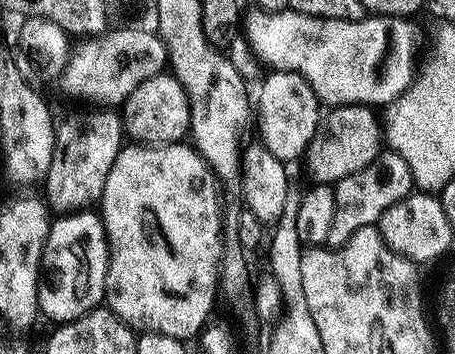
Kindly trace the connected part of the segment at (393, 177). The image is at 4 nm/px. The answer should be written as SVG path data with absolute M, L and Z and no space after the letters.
M383 152L378 155L375 162L368 164L368 168L360 168L360 172L352 172L352 176L344 176L340 181L333 183L333 188L336 200L336 216L332 216L332 232L328 232L328 240L325 243L330 248L343 246L360 228L375 225L388 208L392 208L398 201L408 197L415 189L415 185L408 164L404 164L404 156L393 152Z

